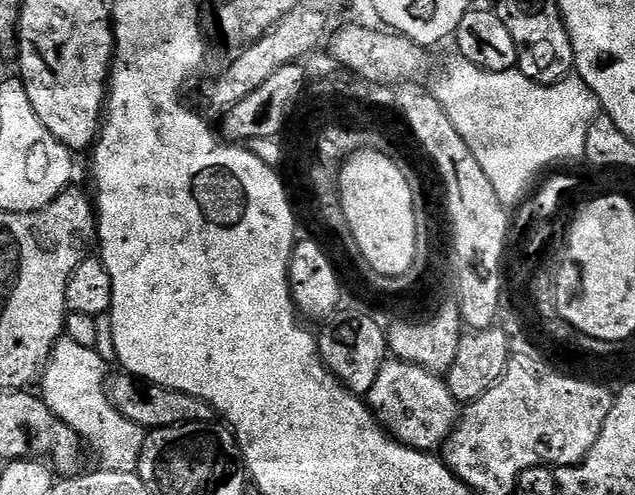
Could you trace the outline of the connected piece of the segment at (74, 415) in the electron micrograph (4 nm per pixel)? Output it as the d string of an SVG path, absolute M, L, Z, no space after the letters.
M102 315L96 317L96 325L98 342L95 348L78 346L78 342L67 338L57 342L52 351L52 359L48 361L44 375L38 381L38 392L47 408L62 422L66 422L66 426L74 429L87 451L96 455L100 463L97 465L101 469L109 472L134 472L140 466L146 432L130 422L130 418L123 416L108 396L110 369L104 360L116 360L112 322L107 315Z

